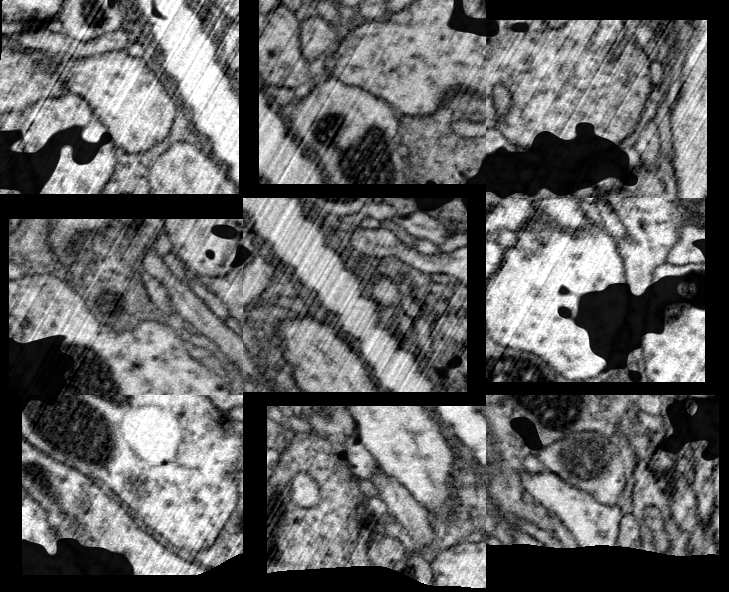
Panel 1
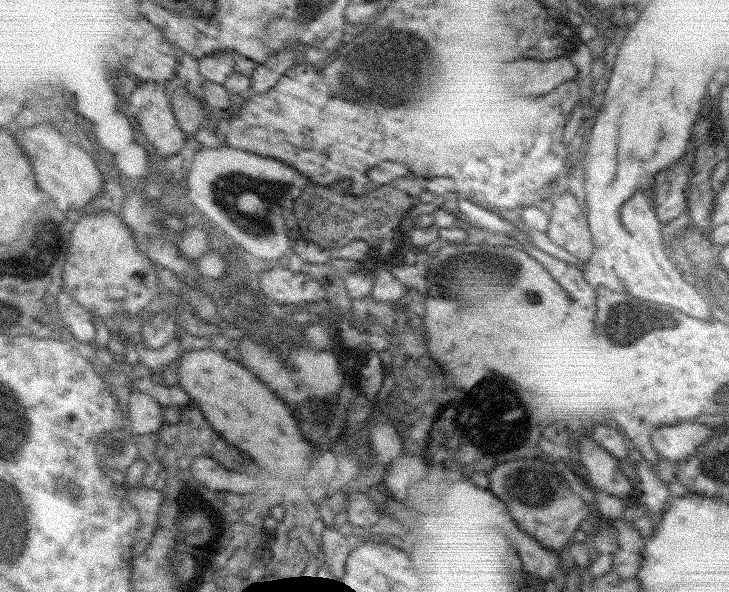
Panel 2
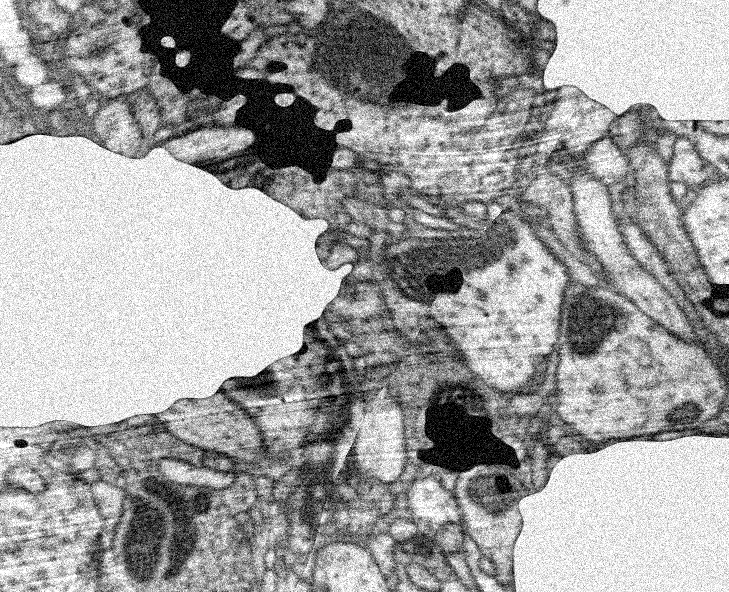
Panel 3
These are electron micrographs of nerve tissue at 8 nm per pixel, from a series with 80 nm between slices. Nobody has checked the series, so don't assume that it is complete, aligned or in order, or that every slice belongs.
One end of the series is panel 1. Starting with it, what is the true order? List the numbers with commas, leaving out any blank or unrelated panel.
1, 2, 3

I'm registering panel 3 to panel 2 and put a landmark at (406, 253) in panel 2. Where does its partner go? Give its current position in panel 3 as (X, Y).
(359, 248)

